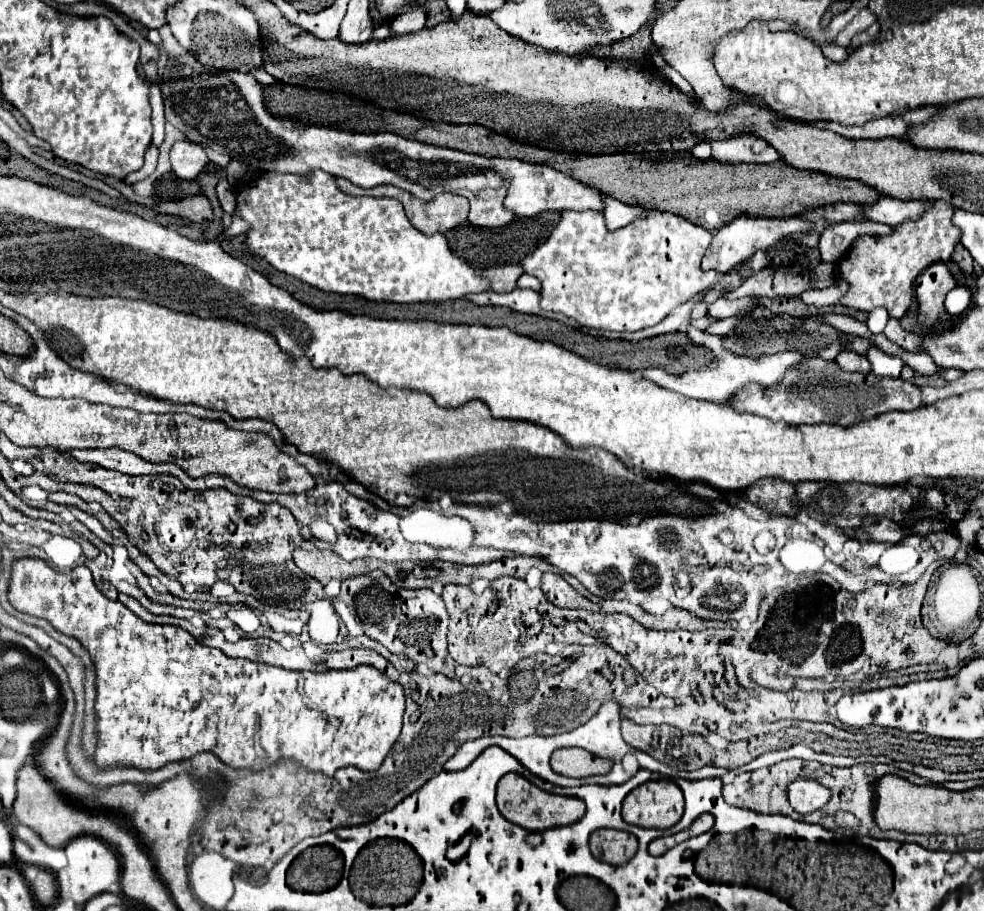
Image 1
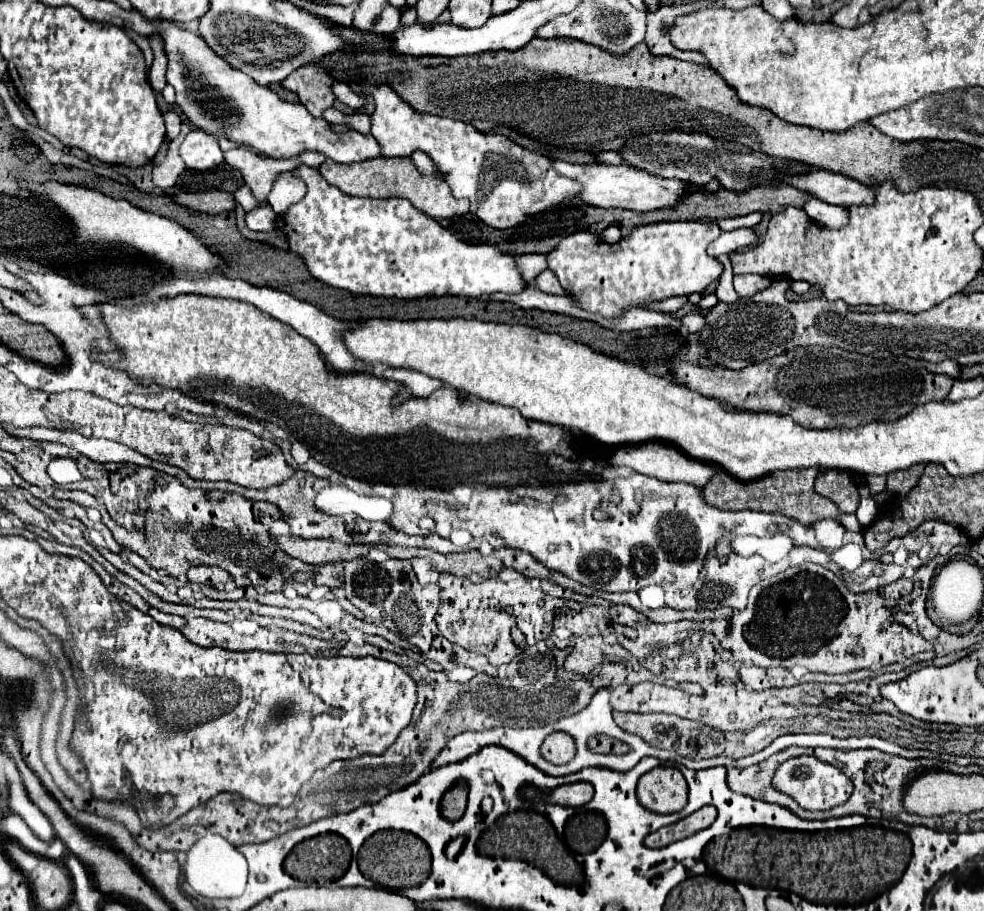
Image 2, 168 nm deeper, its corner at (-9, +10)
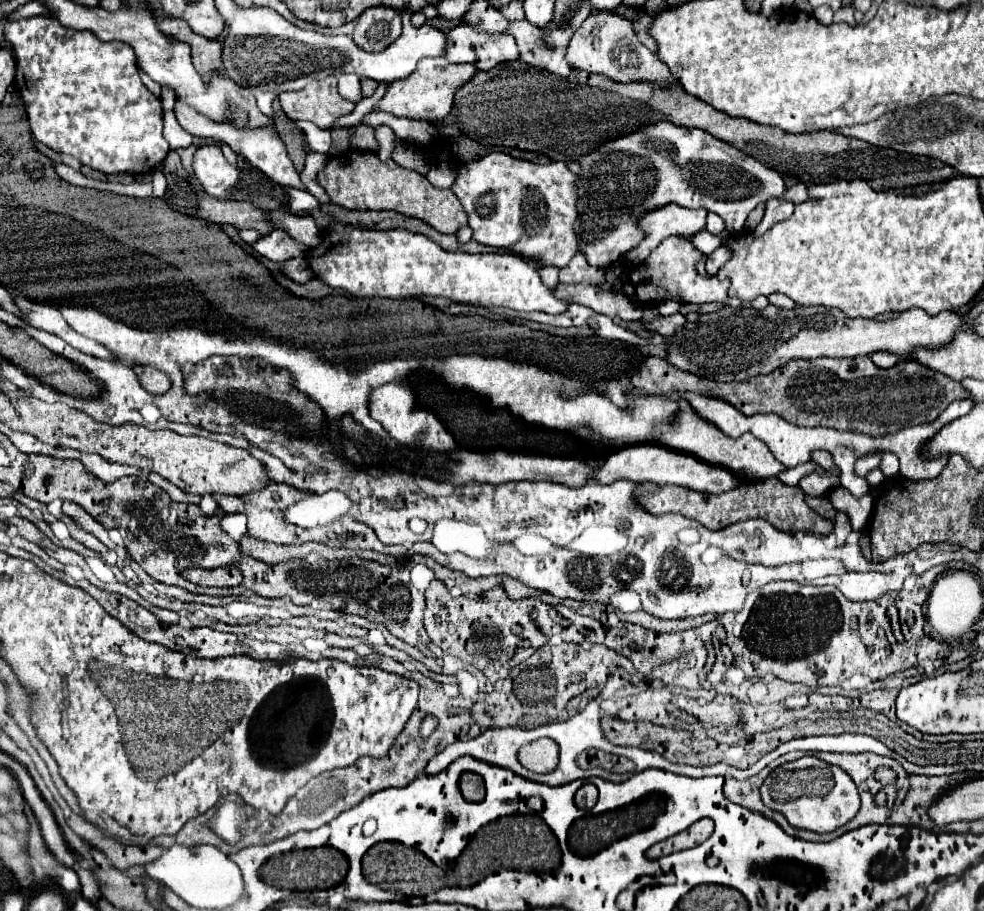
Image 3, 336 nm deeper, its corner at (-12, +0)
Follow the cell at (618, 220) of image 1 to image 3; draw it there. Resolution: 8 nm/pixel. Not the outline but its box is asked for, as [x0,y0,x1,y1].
[756,199,794,235]

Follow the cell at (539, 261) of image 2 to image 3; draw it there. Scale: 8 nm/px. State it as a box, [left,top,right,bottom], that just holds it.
[538,267,558,289]

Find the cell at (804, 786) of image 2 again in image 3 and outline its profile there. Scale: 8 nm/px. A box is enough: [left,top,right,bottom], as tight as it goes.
[760,755,860,833]

